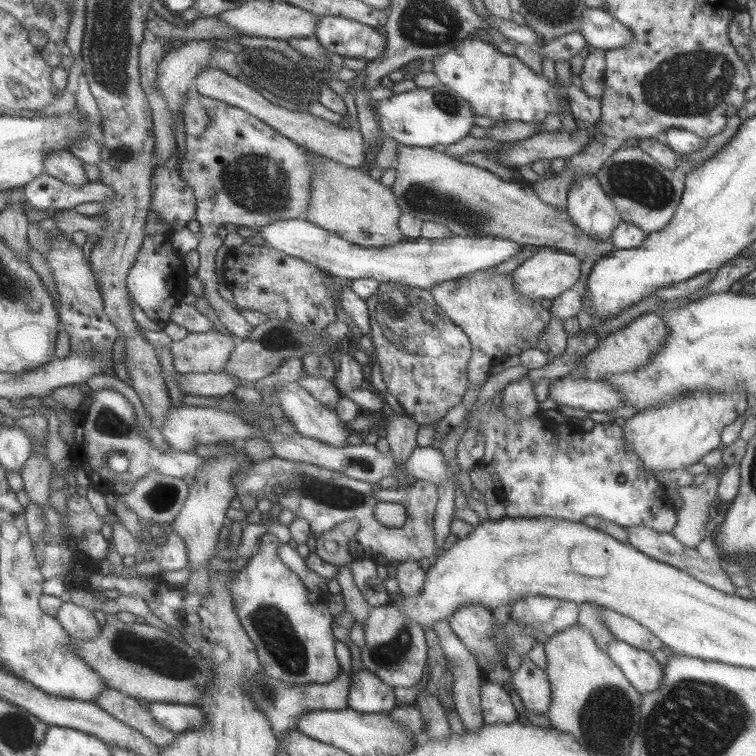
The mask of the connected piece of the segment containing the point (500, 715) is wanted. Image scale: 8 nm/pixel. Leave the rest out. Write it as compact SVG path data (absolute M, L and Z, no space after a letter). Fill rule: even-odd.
M488 680L481 684L481 710L486 725L510 724L518 721L519 713L503 684Z

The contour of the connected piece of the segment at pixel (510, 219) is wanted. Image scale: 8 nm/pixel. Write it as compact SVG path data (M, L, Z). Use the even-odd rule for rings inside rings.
M404 146L397 149L398 166L394 195L402 212L423 222L444 223L453 235L494 236L520 246L553 247L587 260L600 260L614 250L610 242L596 242L586 236L567 212L542 202L527 182L504 182L488 170L459 161L430 147Z

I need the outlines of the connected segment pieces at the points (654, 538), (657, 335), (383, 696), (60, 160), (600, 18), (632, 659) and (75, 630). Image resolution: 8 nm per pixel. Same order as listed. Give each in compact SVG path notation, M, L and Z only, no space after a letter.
M642 524L640 526L631 526L627 529L627 533L629 534L629 544L642 552L642 554L647 554L660 562L678 567L680 570L686 571L689 575L697 578L700 582L706 583L716 590L721 590L724 594L736 594L737 587L730 581L730 577L728 577L725 570L722 569L723 565L720 559L704 559L698 553L698 549L684 546L672 536L672 533L658 532Z
M647 312L637 317L624 328L610 333L605 339L598 341L598 346L590 351L579 363L586 366L586 376L590 379L603 378L604 373L619 373L631 371L647 363L647 360L659 349L663 340L669 335L662 316L656 312Z
M365 668L353 674L349 708L364 713L390 713L397 705L394 688Z
M57 150L49 156L46 172L66 184L84 187L90 183L86 164L77 154L69 150Z
M585 7L581 16L582 36L596 49L612 50L632 44L633 30L602 7Z
M615 639L608 647L608 654L640 695L654 693L662 686L664 669L651 652Z
M66 599L62 610L57 614L62 624L74 639L96 640L101 637L103 627L94 610L80 606Z

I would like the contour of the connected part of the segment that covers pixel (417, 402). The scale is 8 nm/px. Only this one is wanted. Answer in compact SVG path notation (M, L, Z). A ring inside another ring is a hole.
M383 282L371 297L365 300L370 317L369 335L382 369L382 376L388 390L398 399L406 415L412 415L420 425L440 422L443 416L464 398L468 388L467 364L472 349L467 334L446 316L446 334L456 334L452 352L440 358L420 358L408 352L424 354L422 338L444 328L440 316L443 314L428 289L406 283Z

